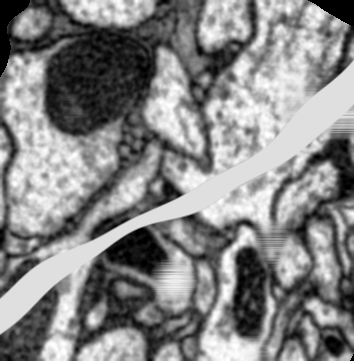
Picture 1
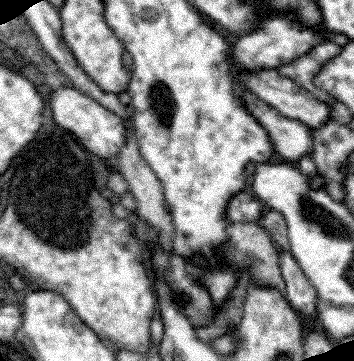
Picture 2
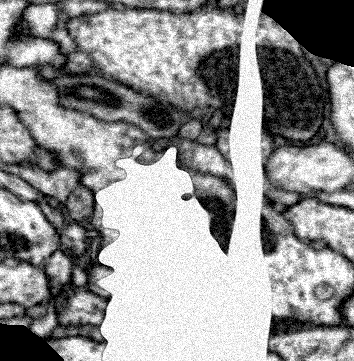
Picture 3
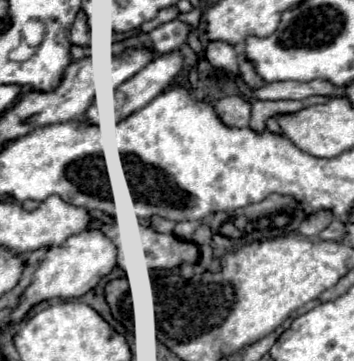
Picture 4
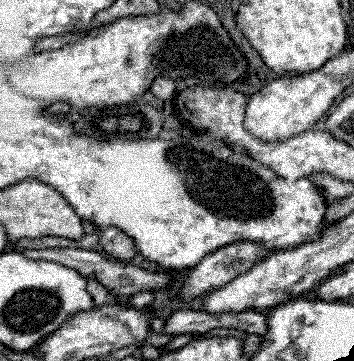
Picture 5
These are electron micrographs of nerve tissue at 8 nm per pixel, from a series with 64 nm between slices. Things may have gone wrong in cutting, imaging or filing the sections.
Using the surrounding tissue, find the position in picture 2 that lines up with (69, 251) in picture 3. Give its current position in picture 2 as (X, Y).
(294, 184)

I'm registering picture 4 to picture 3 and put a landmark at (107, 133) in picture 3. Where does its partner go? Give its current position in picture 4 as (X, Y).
(258, 185)

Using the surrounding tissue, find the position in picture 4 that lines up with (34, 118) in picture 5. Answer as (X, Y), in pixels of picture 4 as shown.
(334, 220)

